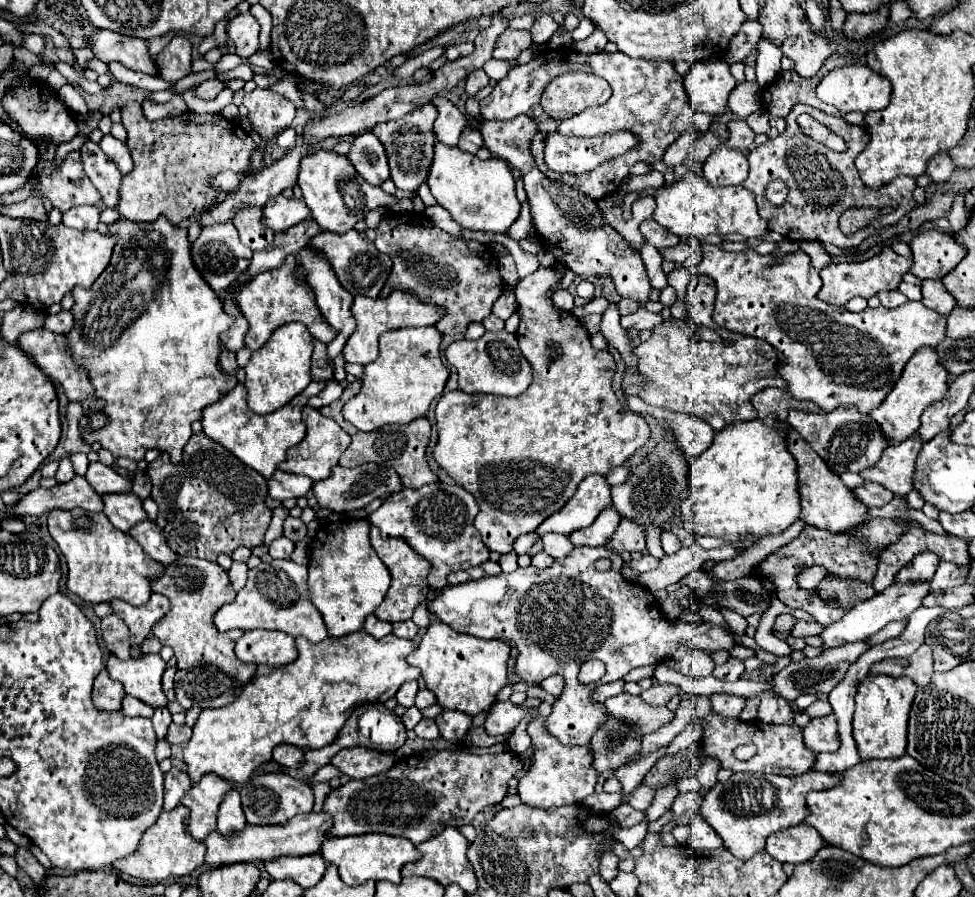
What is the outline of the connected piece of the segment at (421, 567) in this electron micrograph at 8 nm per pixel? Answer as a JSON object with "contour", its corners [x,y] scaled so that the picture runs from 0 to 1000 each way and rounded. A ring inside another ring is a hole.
{"contour":[[[381,586],[381,609],[383,613],[391,620],[393,629],[399,633],[401,638],[401,653],[397,664],[393,667],[393,671],[387,676],[385,687],[389,687],[389,691],[395,693],[409,693],[409,691],[419,691],[426,682],[426,678],[430,676],[430,671],[436,671],[440,667],[440,651],[438,651],[438,640],[442,635],[442,629],[438,622],[430,620],[424,615],[424,611],[413,602],[413,600],[401,600],[401,602],[393,602],[389,589]]]}

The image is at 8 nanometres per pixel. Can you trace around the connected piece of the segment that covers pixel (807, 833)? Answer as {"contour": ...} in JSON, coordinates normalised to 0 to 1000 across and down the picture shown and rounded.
{"contour":[[[817,919],[815,923],[803,923],[787,934],[785,948],[799,961],[822,963],[828,961],[844,943],[840,928],[828,919]]]}

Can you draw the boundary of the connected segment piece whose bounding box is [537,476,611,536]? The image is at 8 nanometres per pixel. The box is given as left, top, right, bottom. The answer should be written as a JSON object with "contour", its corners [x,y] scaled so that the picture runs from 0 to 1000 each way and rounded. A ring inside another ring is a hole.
{"contour":[[[602,531],[602,535],[594,540],[594,548],[590,548],[590,553],[586,553],[586,557],[577,564],[577,571],[571,571],[565,580],[559,580],[551,589],[551,595],[557,598],[561,593],[571,593],[584,598],[590,591],[606,586],[614,571],[625,562],[627,542],[621,531]]]}

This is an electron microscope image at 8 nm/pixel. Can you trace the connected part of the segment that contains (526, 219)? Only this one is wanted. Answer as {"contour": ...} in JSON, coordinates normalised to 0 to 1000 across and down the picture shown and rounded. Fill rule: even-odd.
{"contour":[[[538,225],[534,232],[534,241],[528,245],[528,250],[520,256],[520,263],[526,268],[534,268],[534,265],[543,265],[545,261],[549,261],[549,252],[543,239],[543,227]]]}

